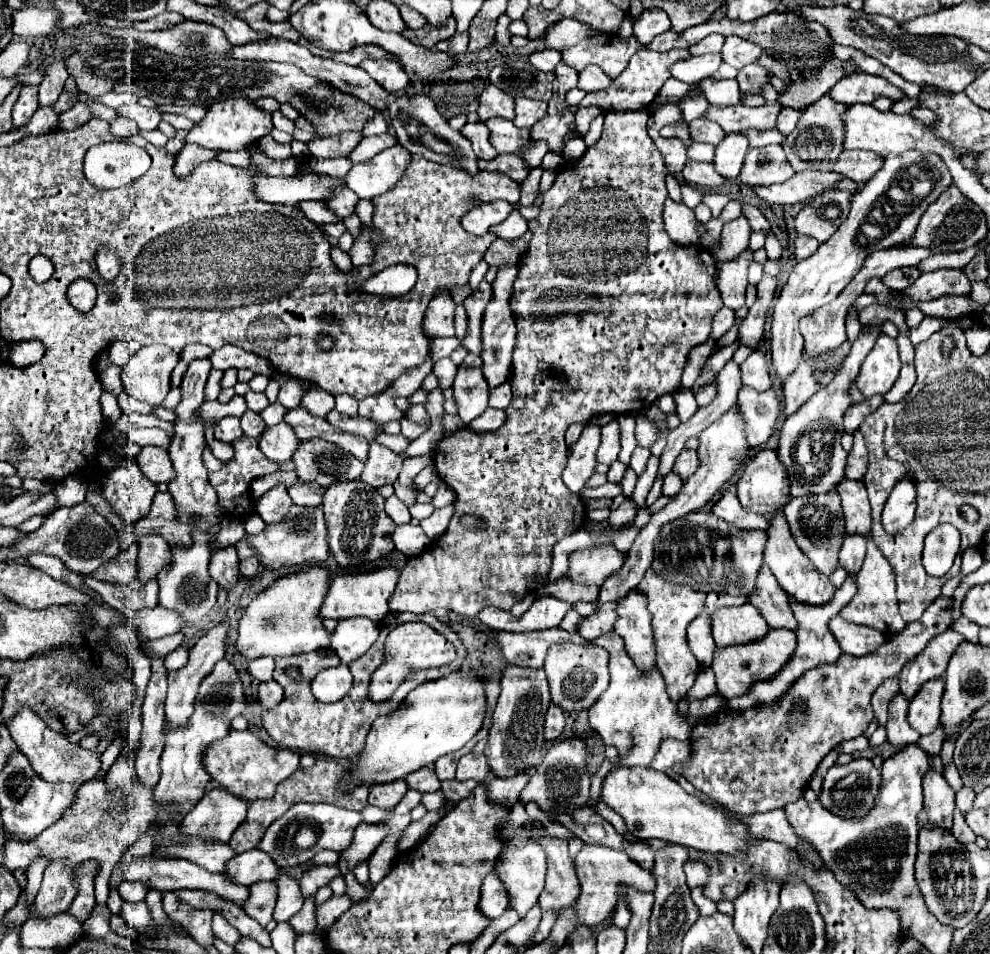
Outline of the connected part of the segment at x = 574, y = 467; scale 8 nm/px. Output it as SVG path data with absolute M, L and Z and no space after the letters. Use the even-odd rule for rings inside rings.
M587 422L579 440L569 450L569 462L563 470L563 482L571 492L581 492L587 480L593 476L597 458L595 452L601 442L601 428L595 422Z

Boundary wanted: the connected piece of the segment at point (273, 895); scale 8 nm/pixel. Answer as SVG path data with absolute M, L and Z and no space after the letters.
M259 882L251 886L251 896L245 902L245 908L255 920L259 920L259 924L267 926L267 922L273 918L275 902L277 902L277 884Z

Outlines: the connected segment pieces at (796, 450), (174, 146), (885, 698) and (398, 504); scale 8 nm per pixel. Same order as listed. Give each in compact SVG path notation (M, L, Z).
M865 326L855 344L851 346L851 352L847 354L841 372L815 396L809 398L799 412L789 416L783 422L781 438L777 456L785 464L789 482L791 482L791 496L805 496L805 494L823 494L833 490L845 476L847 470L847 452L841 446L841 434L843 434L843 412L851 406L851 400L847 400L847 384L855 380L859 366L863 358L871 352L877 336L881 334L879 326Z
M179 130L173 138L169 138L165 150L167 150L171 156L175 156L175 152L179 152L179 148L183 148L183 136L185 136L185 134L188 134L188 131Z
M898 677L886 679L883 684L875 690L875 696L873 696L871 704L873 704L875 718L879 720L879 726L885 724L885 720L887 720L887 704L889 704L889 700L891 700L899 690Z
M391 496L391 498L385 500L385 512L391 514L397 524L403 524L403 522L411 520L411 514L407 510L407 506L397 496Z

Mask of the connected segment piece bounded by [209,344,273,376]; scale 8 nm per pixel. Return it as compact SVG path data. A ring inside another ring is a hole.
M223 346L219 350L215 350L211 356L209 356L211 364L215 370L229 370L229 368L247 368L255 374L263 374L263 376L273 376L273 368L269 364L269 360L263 360L263 356L255 356L255 352L249 352L249 350L243 350L243 348L237 348L237 346Z

